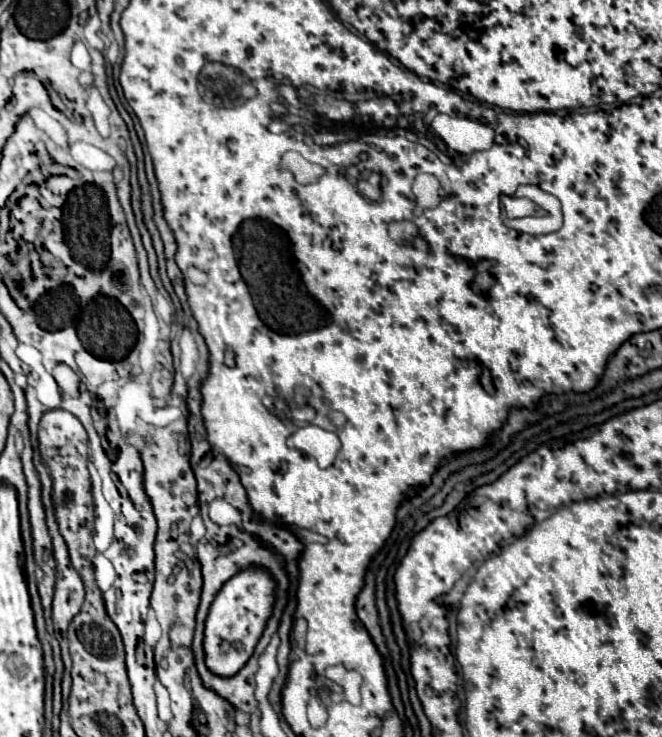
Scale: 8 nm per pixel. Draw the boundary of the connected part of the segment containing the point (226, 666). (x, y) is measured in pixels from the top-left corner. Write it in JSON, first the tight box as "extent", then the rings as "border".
{"extent":[205,566,275,674],"border":[[[263,566],[239,570],[223,584],[205,622],[205,658],[209,658],[209,670],[217,670],[217,674],[237,674],[237,670],[245,666],[273,614],[275,588],[275,578]]]}

